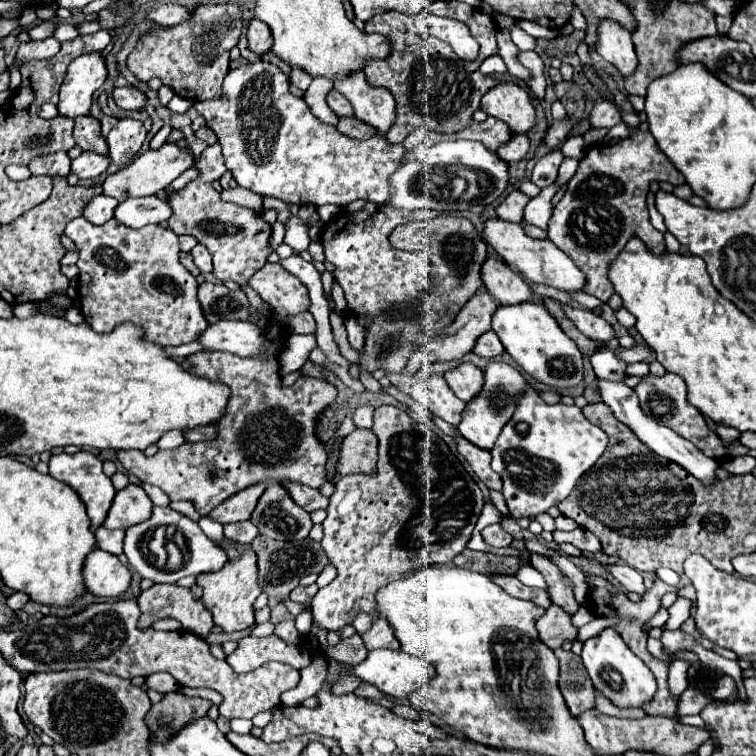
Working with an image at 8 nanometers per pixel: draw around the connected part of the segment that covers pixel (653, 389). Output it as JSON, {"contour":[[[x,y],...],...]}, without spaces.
{"contour":[[[647,374],[641,378],[641,382],[635,386],[635,392],[641,400],[641,408],[647,416],[655,418],[657,422],[669,426],[671,430],[675,430],[679,436],[687,438],[691,444],[695,444],[703,454],[715,458],[715,460],[721,460],[725,456],[743,456],[749,452],[749,448],[741,446],[741,442],[733,442],[731,446],[723,446],[721,438],[707,426],[705,418],[701,416],[701,412],[689,404],[687,400],[687,386],[685,386],[685,380],[681,376],[675,376],[675,374],[663,374],[663,376],[655,376],[655,374]]]}

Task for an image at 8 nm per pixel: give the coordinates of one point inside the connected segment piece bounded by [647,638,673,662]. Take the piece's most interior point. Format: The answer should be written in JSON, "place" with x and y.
{"place":[655,648]}

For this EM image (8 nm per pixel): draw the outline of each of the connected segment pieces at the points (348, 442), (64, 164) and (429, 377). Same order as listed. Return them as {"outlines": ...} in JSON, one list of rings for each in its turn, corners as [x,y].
{"outlines":[[[[353,430],[341,446],[341,456],[335,468],[333,484],[349,474],[375,474],[377,468],[377,438],[371,430]]],[[[63,150],[51,152],[51,154],[37,154],[29,162],[31,174],[61,176],[61,178],[67,178],[69,176],[69,164],[71,164],[71,160],[69,160],[67,152],[63,152]]],[[[391,374],[389,380],[399,392],[407,394],[413,402],[421,404],[433,416],[443,418],[445,422],[453,426],[459,426],[465,404],[451,392],[451,388],[447,388],[447,382],[443,376],[439,374],[415,374],[415,376]]]]}

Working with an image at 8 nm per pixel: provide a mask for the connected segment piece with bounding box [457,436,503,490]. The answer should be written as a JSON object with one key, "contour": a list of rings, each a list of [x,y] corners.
{"contour":[[[457,436],[457,448],[459,448],[459,454],[469,462],[473,472],[479,476],[479,480],[485,482],[487,488],[501,490],[501,484],[503,484],[501,476],[491,470],[491,452],[473,446],[463,436]]]}

